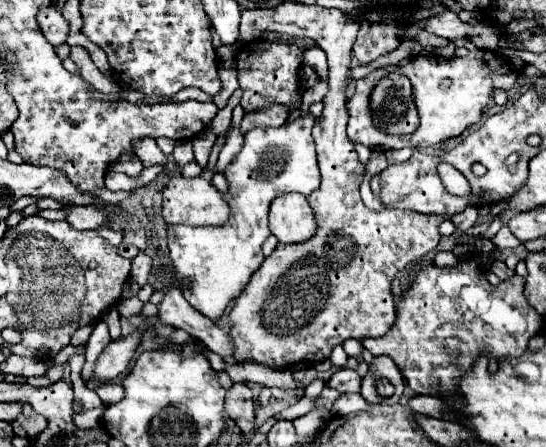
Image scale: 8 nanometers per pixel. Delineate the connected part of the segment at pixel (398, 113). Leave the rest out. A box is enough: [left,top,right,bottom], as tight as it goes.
[369,70,419,134]

